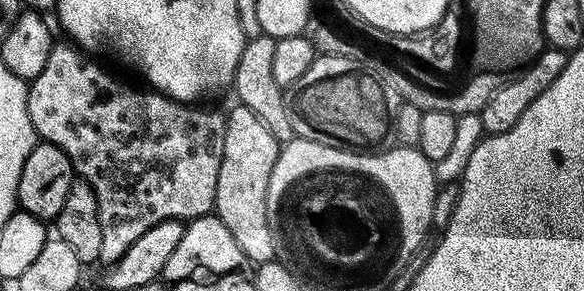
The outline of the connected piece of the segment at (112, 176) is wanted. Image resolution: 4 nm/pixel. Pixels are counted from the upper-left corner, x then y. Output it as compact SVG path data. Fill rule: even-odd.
M54 45L53 49L49 51L43 72L39 72L39 76L35 76L28 83L27 112L31 116L34 135L40 141L55 144L55 148L67 152L67 160L71 160L74 175L86 182L95 192L97 223L99 224L99 232L103 236L103 244L99 244L99 259L102 263L112 264L121 259L123 252L127 252L127 248L131 248L131 244L135 244L135 240L139 240L139 236L143 236L143 232L155 228L155 224L166 222L172 218L178 220L204 218L214 209L217 201L219 168L223 160L223 140L225 139L227 118L224 113L220 114L217 110L200 110L202 108L200 105L177 102L174 98L167 98L163 94L150 92L148 89L145 91L140 90L137 86L128 86L127 83L120 82L115 75L108 74L99 63L89 62L90 55L88 53L82 52L76 45L68 45Z

